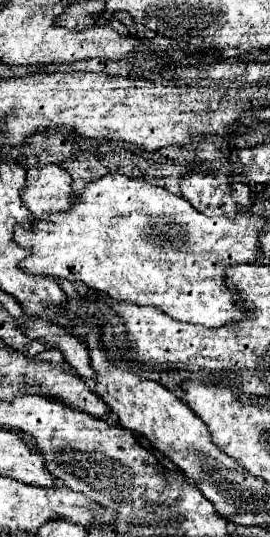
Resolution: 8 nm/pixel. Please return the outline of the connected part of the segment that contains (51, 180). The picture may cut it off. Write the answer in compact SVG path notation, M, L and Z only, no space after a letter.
M58 165L32 167L26 173L26 185L20 191L20 197L34 217L40 217L42 213L68 211L74 203L70 185L70 173Z

